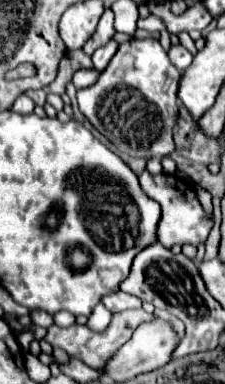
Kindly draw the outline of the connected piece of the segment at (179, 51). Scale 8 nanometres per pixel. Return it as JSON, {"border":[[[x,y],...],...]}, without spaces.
{"border":[[[177,44],[177,46],[171,46],[171,48],[169,48],[169,58],[171,58],[171,62],[175,64],[177,70],[185,70],[185,68],[191,64],[193,54],[191,54],[185,46]]]}

